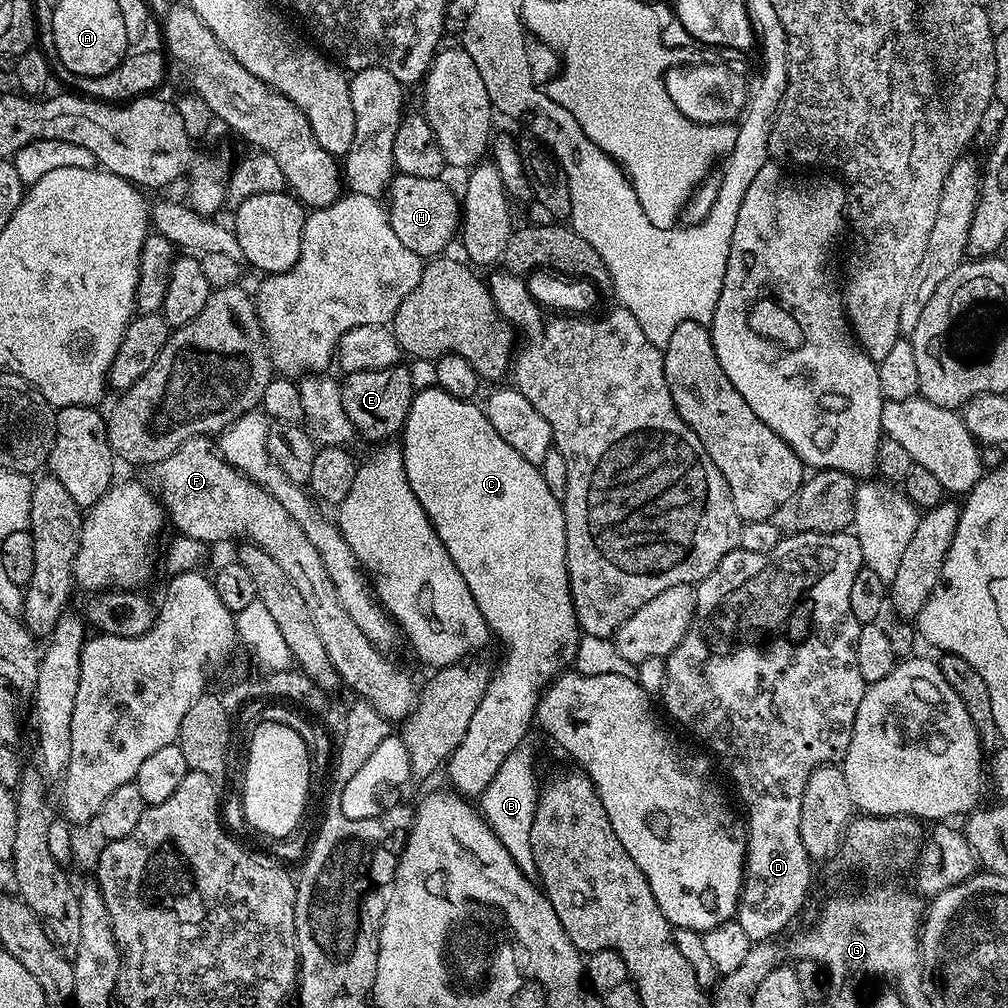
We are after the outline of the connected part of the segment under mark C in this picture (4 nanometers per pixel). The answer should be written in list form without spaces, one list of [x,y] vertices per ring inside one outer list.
[[[439,386],[431,388],[421,388],[412,397],[412,405],[408,411],[408,417],[402,429],[402,451],[404,454],[404,476],[410,482],[410,488],[418,498],[422,510],[430,518],[434,530],[438,534],[440,541],[446,546],[454,566],[466,578],[466,586],[470,586],[470,594],[474,594],[474,602],[478,602],[478,610],[482,610],[482,618],[488,623],[488,631],[493,637],[500,639],[500,644],[504,647],[504,657],[500,660],[500,665],[494,668],[488,681],[488,689],[478,702],[478,710],[474,710],[474,718],[470,718],[470,726],[462,738],[462,742],[452,751],[452,755],[446,761],[446,772],[448,768],[448,780],[453,789],[465,798],[478,798],[490,786],[494,774],[498,774],[498,766],[506,762],[506,758],[517,748],[525,743],[524,735],[528,732],[528,727],[534,724],[538,716],[540,698],[545,688],[561,675],[569,667],[570,662],[575,658],[579,642],[582,637],[580,625],[576,622],[576,608],[572,604],[572,591],[568,585],[568,563],[566,562],[566,530],[564,529],[564,506],[561,497],[555,496],[546,486],[546,478],[542,478],[537,465],[526,462],[494,426],[490,426],[490,418],[485,414],[483,407],[472,400],[459,400],[450,394],[446,394]]]

